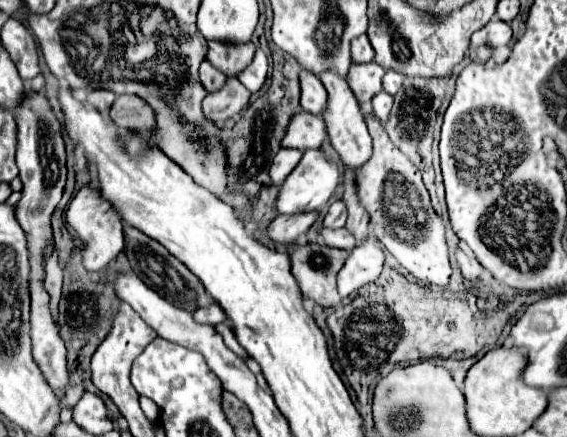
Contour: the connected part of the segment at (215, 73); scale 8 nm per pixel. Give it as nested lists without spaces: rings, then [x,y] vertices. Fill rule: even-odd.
[[[207,60],[199,68],[199,78],[201,78],[201,84],[203,84],[205,92],[217,92],[225,84],[225,80],[227,80],[225,74],[219,72],[217,68],[213,68]]]

